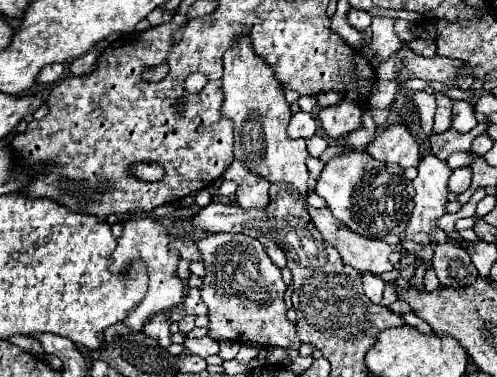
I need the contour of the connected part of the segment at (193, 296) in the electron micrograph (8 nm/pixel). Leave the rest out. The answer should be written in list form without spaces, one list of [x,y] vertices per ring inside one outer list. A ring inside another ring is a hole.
[[[198,288],[188,290],[186,300],[182,302],[182,308],[184,308],[188,314],[196,314],[196,316],[200,316],[200,314],[206,316],[206,314],[208,314],[206,306],[200,302],[200,290],[198,290]]]

